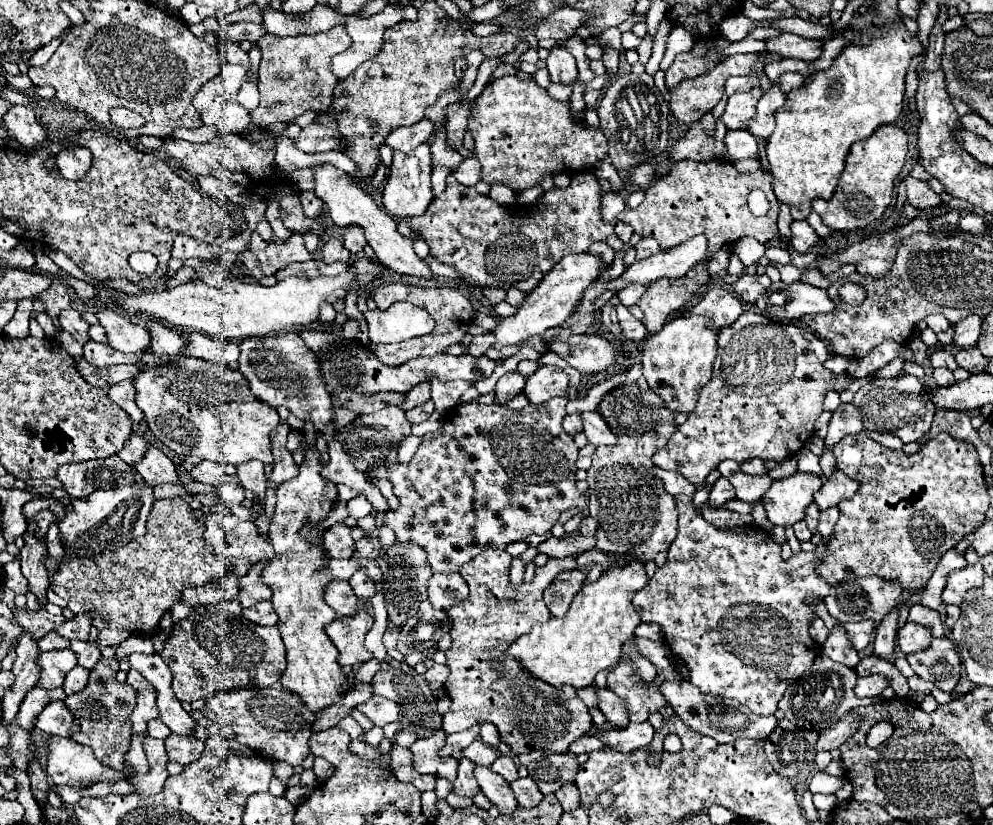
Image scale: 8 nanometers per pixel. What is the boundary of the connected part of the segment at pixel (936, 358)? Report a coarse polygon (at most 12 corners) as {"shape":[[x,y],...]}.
{"shape":[[946,349],[930,353],[932,367],[958,369],[954,355]]}

